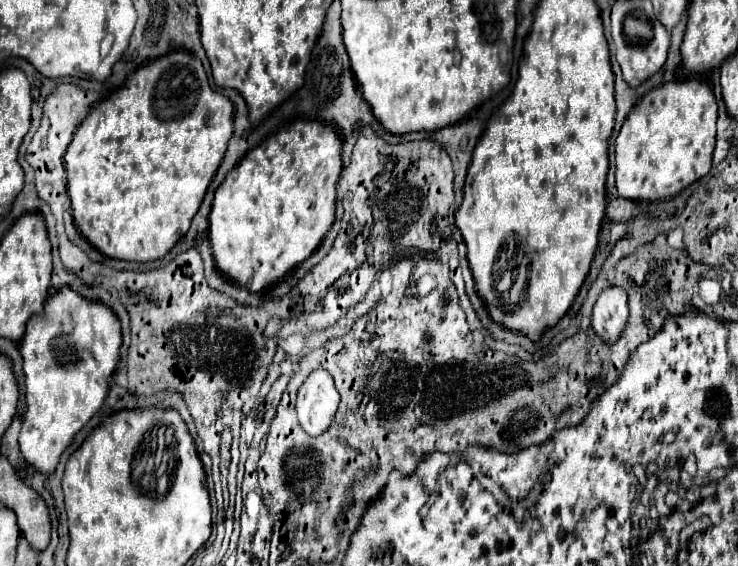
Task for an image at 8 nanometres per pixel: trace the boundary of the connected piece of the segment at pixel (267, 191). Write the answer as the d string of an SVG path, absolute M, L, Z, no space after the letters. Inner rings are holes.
M300 119L300 121L294 121L294 123L286 125L284 129L280 129L276 135L272 135L268 141L264 141L260 147L248 151L248 153L244 155L244 159L240 159L238 165L234 165L234 167L228 171L226 179L222 181L222 185L220 185L220 187L216 189L216 193L214 193L214 203L212 203L212 211L210 211L210 229L208 229L208 233L210 233L212 255L214 255L216 267L218 267L222 273L226 273L230 279L234 279L240 287L248 289L250 293L262 291L262 289L266 289L268 285L272 285L272 283L276 283L278 279L282 279L292 267L300 265L304 259L308 259L308 257L318 249L318 245L322 243L326 231L330 229L330 225L332 225L332 221L334 221L336 183L338 183L338 179L340 179L340 173L342 173L342 139L340 139L336 127L328 127L328 123L302 121L302 119ZM294 127L304 127L306 131L302 131L300 135L298 135L298 131L292 131L292 133L294 133L294 139L292 139L288 145L286 145L286 143L280 143L280 139L284 137L284 133L288 133L288 131L294 129Z

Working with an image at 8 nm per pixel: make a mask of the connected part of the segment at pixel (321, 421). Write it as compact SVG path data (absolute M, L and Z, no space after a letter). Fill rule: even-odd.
M312 371L298 389L296 415L302 429L316 437L324 433L338 409L340 395L334 387L334 379L324 371Z

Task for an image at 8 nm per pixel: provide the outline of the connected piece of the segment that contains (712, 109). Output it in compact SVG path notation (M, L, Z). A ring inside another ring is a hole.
M700 79L662 83L650 89L626 117L616 137L616 187L624 199L668 199L710 171L716 137L718 103L712 87Z

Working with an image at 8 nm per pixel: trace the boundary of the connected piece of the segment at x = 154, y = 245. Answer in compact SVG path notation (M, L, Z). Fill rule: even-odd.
M170 51L168 55L162 55L160 59L154 59L152 63L144 63L144 67L138 67L132 75L128 75L124 85L120 89L116 89L108 99L100 101L98 107L92 109L88 119L84 119L84 123L80 123L80 127L76 129L76 135L72 137L72 143L68 145L68 151L64 155L64 169L68 175L68 197L72 201L74 223L80 229L80 233L90 241L90 245L94 249L98 249L102 255L106 255L110 259L122 259L122 261L146 263L146 261L164 257L176 245L176 241L190 229L190 223L204 199L204 193L206 193L216 169L220 167L220 161L226 153L226 143L232 137L232 115L234 115L234 107L232 107L230 99L210 87L202 63L190 51Z

